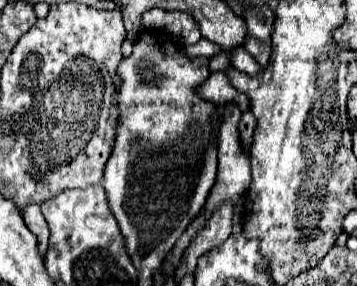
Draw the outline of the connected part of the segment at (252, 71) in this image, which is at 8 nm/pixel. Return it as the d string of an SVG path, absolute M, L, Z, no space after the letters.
M236 46L234 50L228 52L230 60L232 60L232 66L246 72L248 76L260 76L264 72L264 68L246 52L244 46Z

